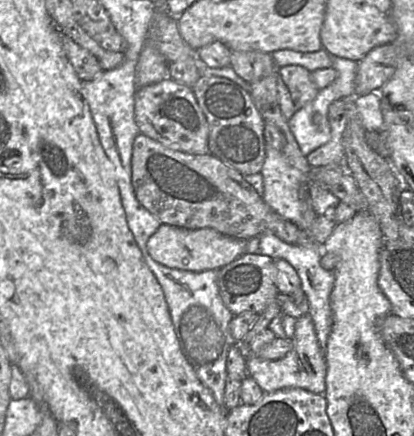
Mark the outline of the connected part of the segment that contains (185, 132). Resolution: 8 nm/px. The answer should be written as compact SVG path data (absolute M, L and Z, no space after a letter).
M166 79L136 90L134 101L135 121L140 133L173 150L209 154L208 123L191 88Z

